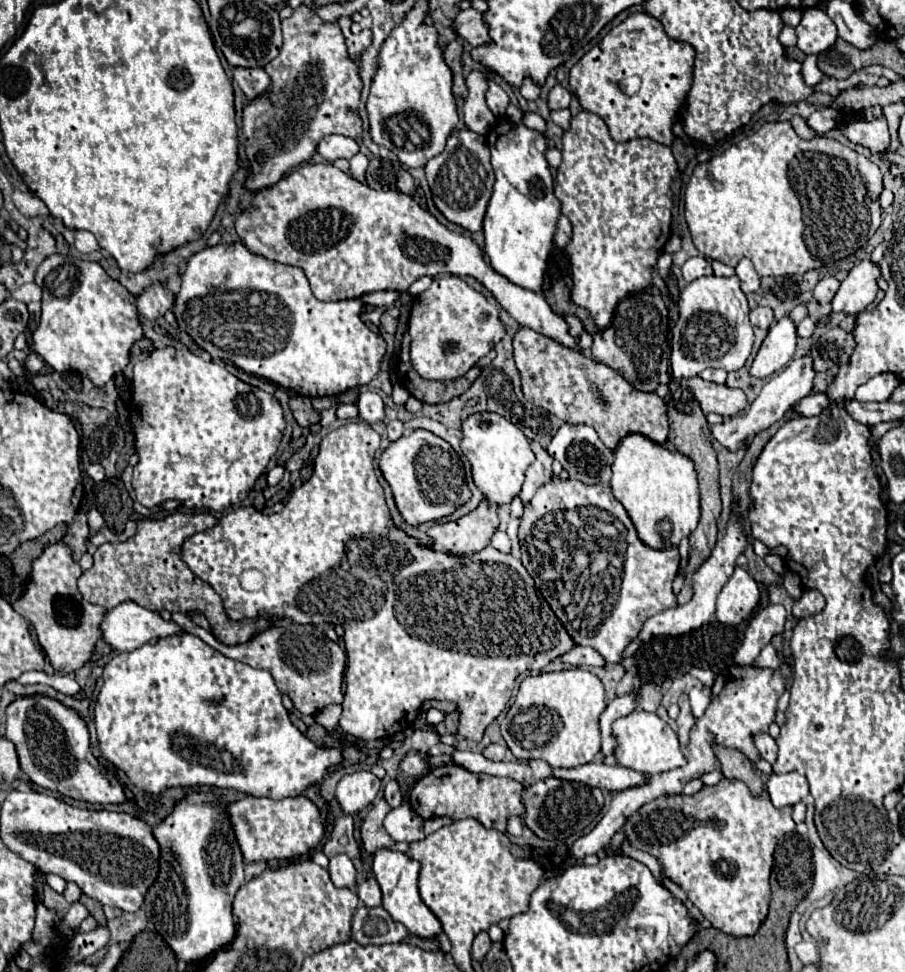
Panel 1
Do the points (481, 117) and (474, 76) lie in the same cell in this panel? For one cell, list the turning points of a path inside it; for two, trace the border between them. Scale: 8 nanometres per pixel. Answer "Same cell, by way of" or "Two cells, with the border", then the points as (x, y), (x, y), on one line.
Same cell, by way of (480, 97)

